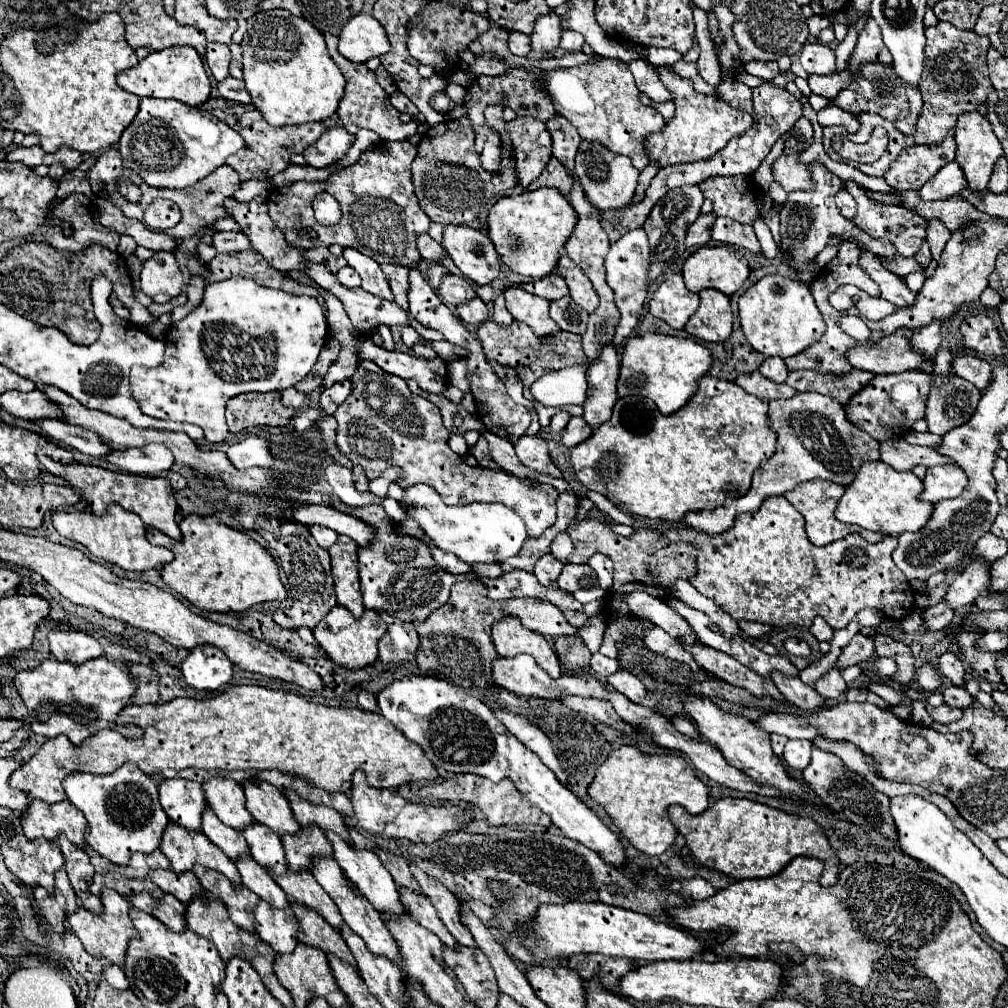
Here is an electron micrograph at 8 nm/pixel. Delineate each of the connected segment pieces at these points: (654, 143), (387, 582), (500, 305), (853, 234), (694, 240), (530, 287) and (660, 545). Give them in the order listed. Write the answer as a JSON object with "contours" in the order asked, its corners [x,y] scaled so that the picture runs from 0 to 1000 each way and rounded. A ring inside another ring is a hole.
{"contours":[[[[656,65],[654,73],[656,73],[656,81],[662,87],[666,87],[668,101],[670,101],[672,109],[670,109],[670,117],[666,121],[662,121],[656,131],[642,135],[640,147],[642,147],[644,159],[654,161],[656,165],[699,159],[699,157],[705,157],[709,151],[719,147],[725,137],[736,133],[745,126],[747,117],[741,111],[725,107],[723,103],[713,99],[713,95],[691,93],[688,89],[686,79],[674,77],[668,71],[668,67]]],[[[330,498],[330,502],[338,508],[346,508],[374,524],[372,536],[364,544],[356,544],[356,573],[358,573],[358,589],[362,595],[362,603],[372,607],[384,607],[386,611],[392,611],[400,617],[412,617],[412,615],[424,615],[426,609],[445,595],[445,585],[451,577],[457,573],[467,575],[473,573],[471,569],[463,571],[449,571],[430,558],[424,542],[408,532],[392,532],[390,530],[390,518],[382,510],[380,502],[362,502],[362,504],[348,504],[338,498]],[[388,542],[396,544],[412,544],[412,556],[404,556],[404,560],[392,560],[384,556],[384,548]]],[[[493,294],[491,298],[491,310],[489,310],[489,315],[493,321],[497,323],[505,323],[509,317],[501,317],[501,296],[499,294]]],[[[814,161],[803,163],[805,167],[805,187],[803,188],[789,188],[783,190],[781,200],[775,206],[775,250],[785,256],[785,264],[791,268],[791,276],[797,280],[805,280],[807,272],[801,270],[801,260],[809,256],[820,242],[824,234],[830,234],[834,240],[842,238],[850,242],[854,248],[864,248],[872,255],[885,255],[890,252],[888,244],[880,238],[867,238],[860,234],[854,226],[848,226],[846,220],[836,216],[832,212],[832,206],[828,204],[828,192],[836,187],[836,181],[832,175],[824,173]]],[[[707,210],[703,212],[697,212],[691,216],[691,220],[688,220],[684,226],[682,226],[682,236],[680,236],[680,242],[686,246],[686,244],[699,244],[705,240],[705,226],[707,226],[707,218],[711,214]]],[[[545,272],[545,274],[537,276],[537,278],[529,278],[529,280],[517,282],[517,285],[521,289],[533,292],[533,294],[539,294],[543,298],[553,298],[553,296],[559,296],[559,294],[564,292],[563,280],[555,272]]],[[[576,516],[576,518],[566,518],[563,524],[563,530],[566,532],[566,536],[570,540],[570,548],[564,554],[566,560],[578,560],[590,548],[596,548],[608,556],[608,560],[610,560],[608,591],[616,591],[616,589],[622,589],[628,585],[638,585],[650,593],[660,595],[662,579],[668,579],[672,573],[684,575],[691,565],[689,544],[686,544],[686,540],[678,540],[678,538],[668,540],[654,526],[634,524],[624,534],[618,534],[592,516]],[[644,563],[652,565],[652,573],[644,571]]]]}

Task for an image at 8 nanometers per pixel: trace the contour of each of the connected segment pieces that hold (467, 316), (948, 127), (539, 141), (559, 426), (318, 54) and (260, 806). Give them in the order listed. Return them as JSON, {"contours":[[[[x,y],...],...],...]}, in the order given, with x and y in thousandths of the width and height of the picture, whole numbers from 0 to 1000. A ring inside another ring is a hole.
{"contours":[[[[473,294],[469,298],[465,298],[465,300],[461,300],[461,302],[455,302],[453,310],[455,310],[455,315],[461,321],[467,321],[467,323],[475,323],[485,315],[485,308],[483,308],[481,300],[477,296],[473,296]]],[[[932,22],[932,24],[924,26],[924,28],[920,28],[918,36],[920,36],[920,46],[918,46],[920,60],[918,60],[916,77],[914,77],[914,83],[912,83],[912,89],[914,89],[914,95],[916,95],[916,109],[914,109],[914,115],[910,119],[910,131],[906,135],[896,135],[894,131],[890,131],[886,127],[884,121],[876,119],[870,113],[856,111],[856,113],[852,113],[854,129],[848,135],[842,135],[842,131],[836,125],[820,125],[820,127],[816,127],[816,145],[818,145],[818,151],[824,155],[825,159],[844,163],[844,165],[848,165],[850,169],[854,169],[860,175],[876,177],[878,171],[880,171],[880,165],[884,165],[884,161],[892,155],[892,151],[904,147],[904,143],[928,145],[928,143],[936,141],[936,137],[947,133],[947,119],[951,117],[951,113],[965,111],[965,109],[969,109],[969,105],[979,101],[979,95],[983,93],[983,89],[987,89],[985,83],[983,83],[983,77],[981,77],[979,60],[977,60],[979,50],[981,50],[981,38],[979,36],[967,36],[965,30],[951,30],[951,28],[947,28],[945,24],[939,24],[939,22]],[[868,125],[876,125],[880,129],[880,133],[882,133],[880,151],[870,161],[866,161],[866,163],[843,161],[824,147],[826,135],[836,135],[836,137],[840,137],[844,141],[856,143],[860,139],[862,131],[866,131]]],[[[529,115],[503,121],[503,133],[509,145],[513,181],[517,187],[523,187],[547,157],[547,133],[541,121],[529,119]]],[[[557,407],[557,409],[553,409],[553,411],[547,415],[545,423],[547,424],[547,427],[557,429],[561,427],[561,424],[564,417],[566,417],[566,411],[564,411],[564,409],[559,409],[559,407]]],[[[285,10],[257,12],[249,20],[245,20],[245,32],[241,36],[239,48],[241,48],[241,77],[249,93],[249,103],[263,115],[263,119],[269,125],[314,121],[326,117],[334,109],[336,97],[340,95],[342,89],[340,73],[328,60],[320,34],[314,28],[311,28],[303,18],[291,16]]],[[[243,776],[241,784],[245,792],[245,804],[257,817],[263,817],[275,829],[291,829],[299,825],[299,819],[291,812],[287,794],[281,786],[265,776]]]]}

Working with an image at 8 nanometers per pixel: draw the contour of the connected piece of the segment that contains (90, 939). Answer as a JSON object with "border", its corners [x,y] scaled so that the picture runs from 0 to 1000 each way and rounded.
{"border":[[[102,883],[100,885],[100,895],[104,899],[104,907],[102,909],[94,909],[82,901],[78,901],[74,907],[66,909],[66,915],[68,915],[68,921],[70,925],[80,933],[80,937],[84,938],[84,942],[90,946],[90,948],[96,948],[98,952],[104,952],[108,956],[114,956],[118,960],[122,960],[124,956],[124,944],[126,944],[126,938],[128,935],[134,931],[134,921],[130,917],[130,911],[128,911],[128,901],[130,897],[118,889],[116,885],[112,883]]]}

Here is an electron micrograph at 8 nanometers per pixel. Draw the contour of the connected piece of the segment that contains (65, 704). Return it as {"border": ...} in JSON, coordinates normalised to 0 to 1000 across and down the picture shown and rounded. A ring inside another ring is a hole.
{"border":[[[94,653],[78,661],[70,657],[45,655],[33,665],[21,665],[15,671],[15,683],[29,704],[31,724],[39,730],[55,732],[64,728],[74,740],[80,740],[82,734],[104,722],[116,724],[124,732],[142,730],[140,722],[116,720],[114,716],[116,708],[130,696],[130,687],[134,687],[134,679],[130,677],[124,659],[108,657],[106,653]]]}

